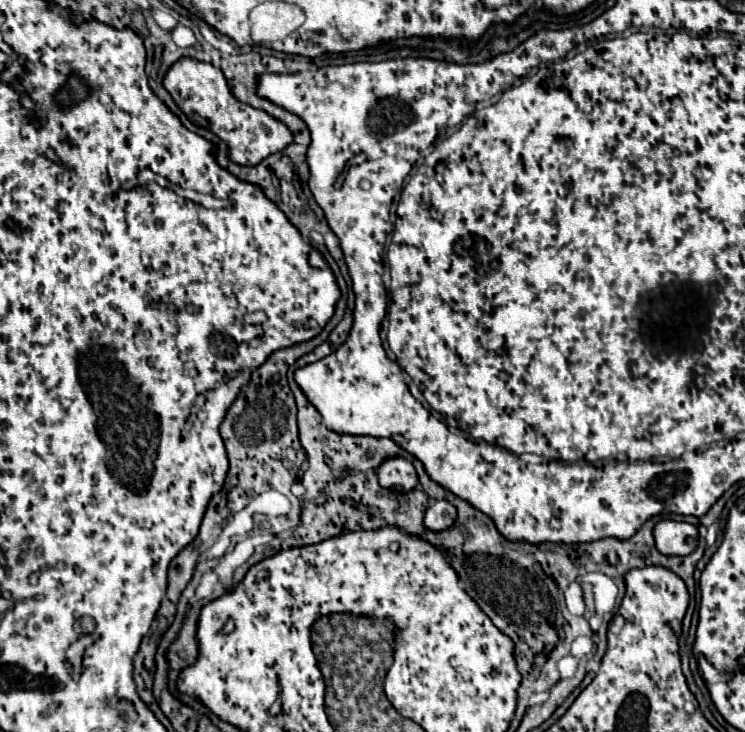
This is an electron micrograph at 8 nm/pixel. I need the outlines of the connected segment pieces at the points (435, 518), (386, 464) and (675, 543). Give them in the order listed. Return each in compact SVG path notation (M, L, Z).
M436 500L430 505L424 515L424 527L429 531L449 529L457 519L457 509L446 500Z
M391 457L385 459L379 467L377 467L377 479L381 487L387 489L403 489L403 491L411 491L417 485L417 473L413 463L403 459L403 457Z
M663 519L653 529L657 549L663 555L689 555L697 549L699 531L695 525L685 521Z

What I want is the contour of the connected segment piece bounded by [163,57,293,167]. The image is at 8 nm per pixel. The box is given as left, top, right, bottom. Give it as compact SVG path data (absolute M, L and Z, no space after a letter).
M181 57L167 71L163 87L171 93L175 103L185 111L185 115L193 123L211 129L219 139L223 139L229 145L229 157L239 165L249 165L249 167L259 165L265 157L283 151L293 141L293 135L285 123L273 119L265 111L253 109L251 105L237 101L221 69L213 67L211 63L203 63L191 57Z

